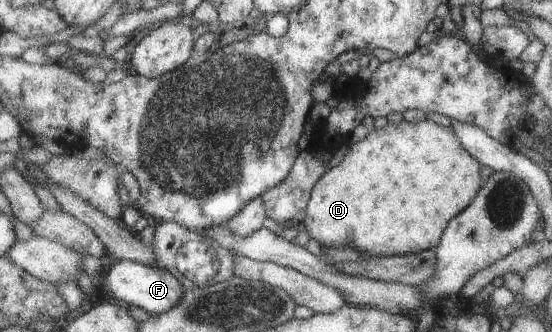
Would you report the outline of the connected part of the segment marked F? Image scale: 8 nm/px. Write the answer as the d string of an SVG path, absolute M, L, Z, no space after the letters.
M124 259L110 266L109 270L100 274L99 283L102 289L129 305L138 306L146 310L150 315L161 315L174 308L187 291L180 280L170 272L154 265L145 265L130 259Z

